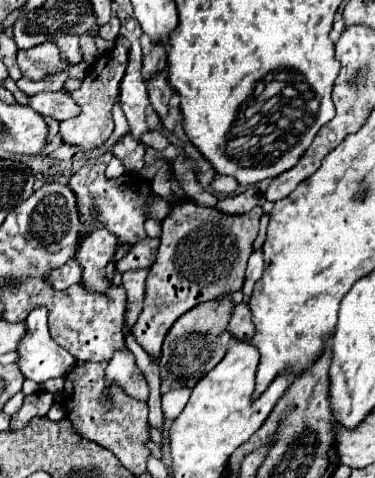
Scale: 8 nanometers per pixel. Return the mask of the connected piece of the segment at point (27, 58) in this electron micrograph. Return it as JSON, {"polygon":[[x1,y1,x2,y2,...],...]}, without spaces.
{"polygon":[[49,41,27,51,17,51,17,63,23,77,33,81,49,73,59,73,59,67,63,67,63,63,59,63,59,51,55,51,55,45]]}

